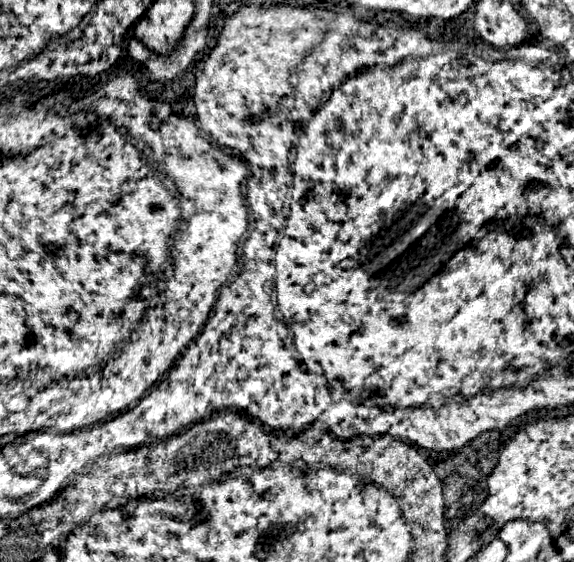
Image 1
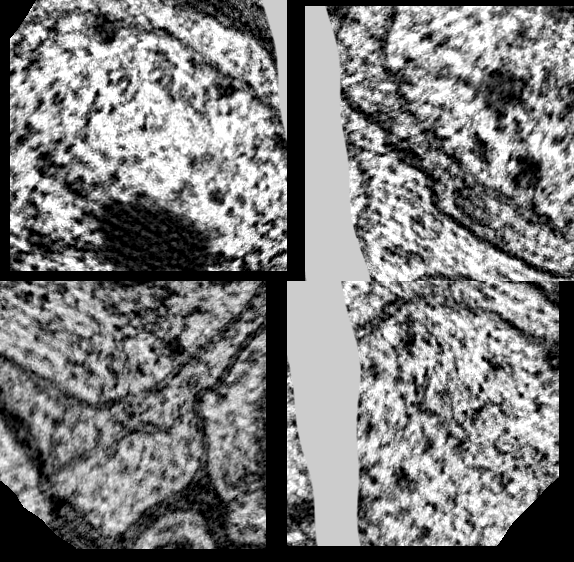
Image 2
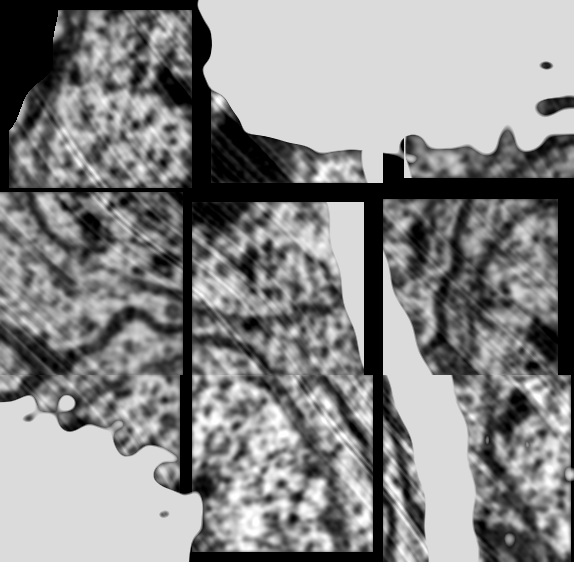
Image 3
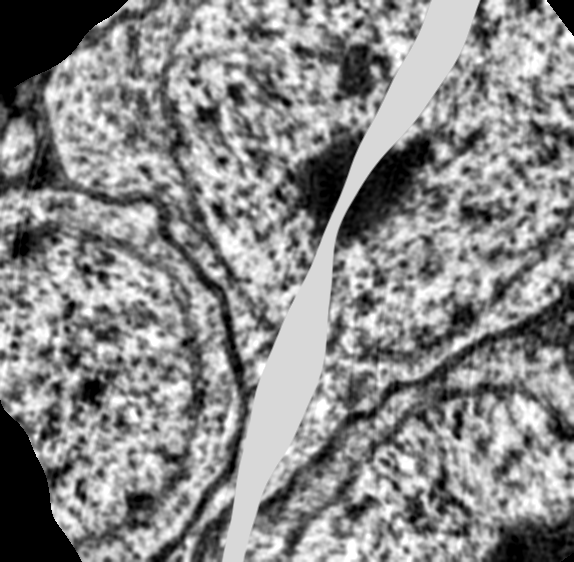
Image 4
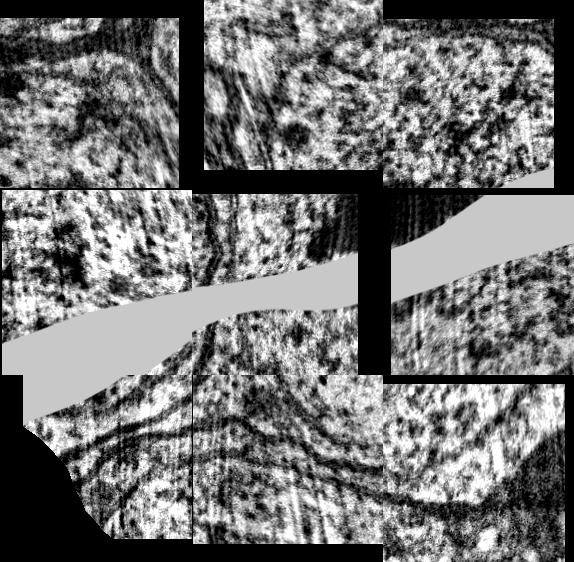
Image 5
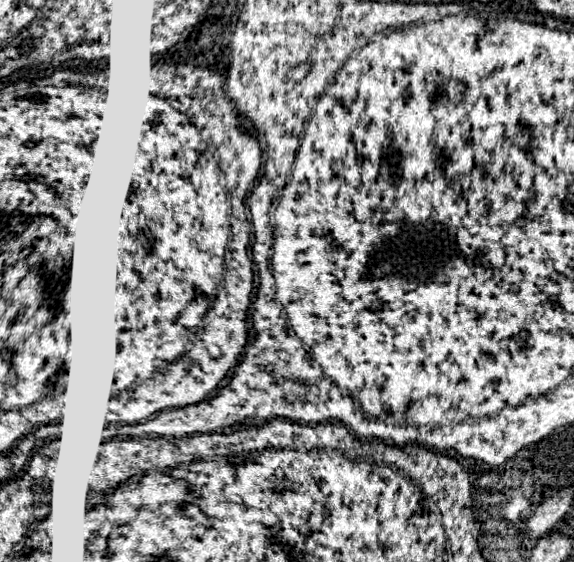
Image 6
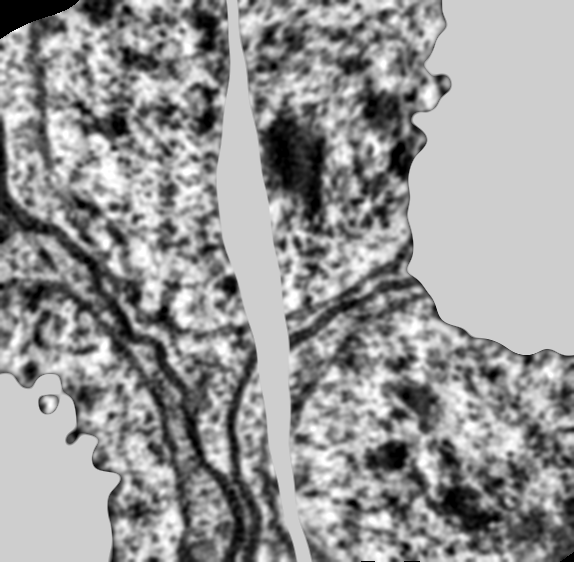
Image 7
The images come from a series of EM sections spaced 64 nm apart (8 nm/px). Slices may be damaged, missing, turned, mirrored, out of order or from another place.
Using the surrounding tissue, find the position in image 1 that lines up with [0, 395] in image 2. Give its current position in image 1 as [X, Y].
[416, 23]

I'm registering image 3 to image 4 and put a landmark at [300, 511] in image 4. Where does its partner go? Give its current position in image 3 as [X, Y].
[475, 446]

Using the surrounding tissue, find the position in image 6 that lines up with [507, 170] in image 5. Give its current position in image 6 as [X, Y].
[539, 210]

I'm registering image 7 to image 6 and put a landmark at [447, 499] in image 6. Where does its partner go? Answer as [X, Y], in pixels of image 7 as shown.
[23, 266]

